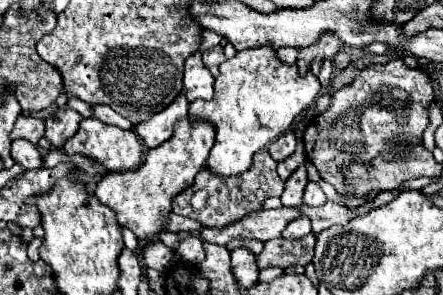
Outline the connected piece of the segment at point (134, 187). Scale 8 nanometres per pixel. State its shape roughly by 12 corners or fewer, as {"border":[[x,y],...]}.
{"border":[[178,119],[140,167],[96,197],[142,243],[166,231],[172,199],[206,165],[216,127]]}

